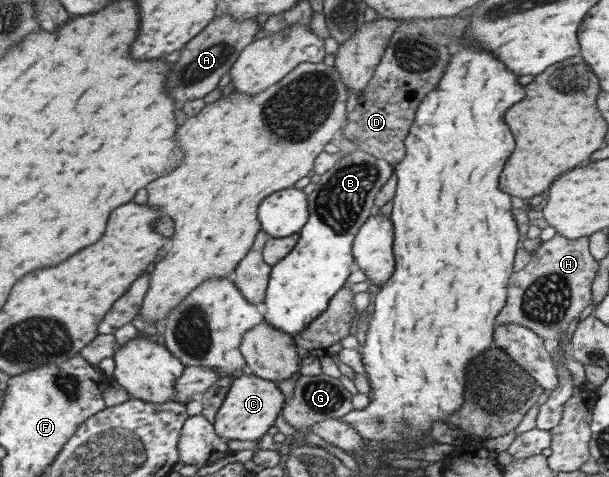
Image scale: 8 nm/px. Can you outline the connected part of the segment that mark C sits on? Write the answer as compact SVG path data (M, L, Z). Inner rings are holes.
M240 376L232 380L220 410L215 415L214 429L225 440L239 439L254 441L260 439L284 407L284 393L275 381L265 380L256 376Z

